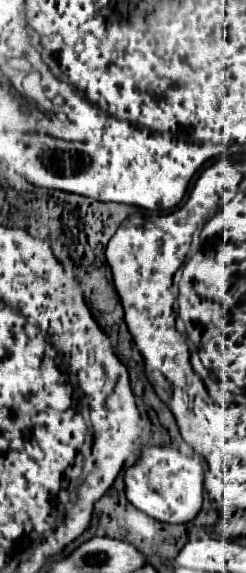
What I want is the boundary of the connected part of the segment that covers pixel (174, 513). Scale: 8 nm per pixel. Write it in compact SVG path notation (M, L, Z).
M144 447L134 467L126 469L126 497L146 515L164 523L188 523L202 507L202 469L188 455L172 447Z

